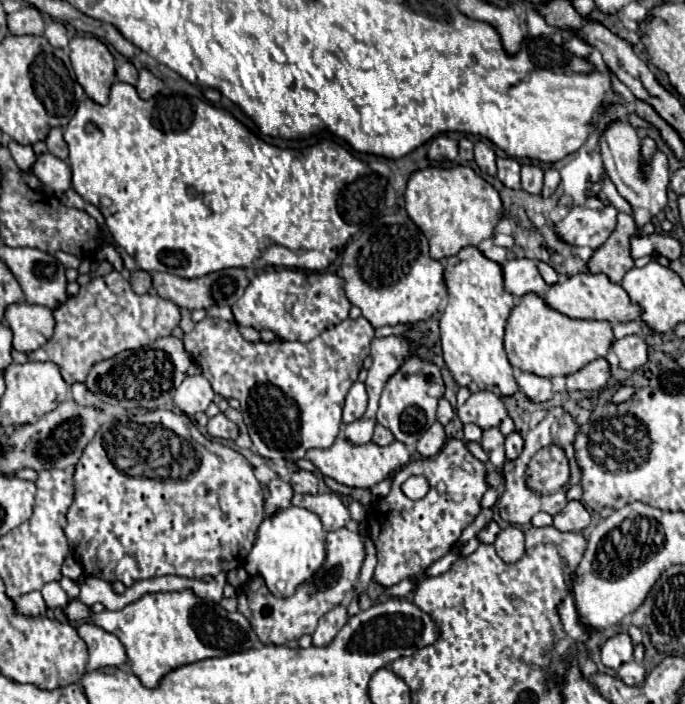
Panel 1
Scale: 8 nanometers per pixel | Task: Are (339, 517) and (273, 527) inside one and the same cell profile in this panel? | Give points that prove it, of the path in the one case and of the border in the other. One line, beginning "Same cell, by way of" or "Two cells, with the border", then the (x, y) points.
Two cells, with the border (292, 505), (301, 508), (307, 508), (308, 511), (314, 512), (321, 519), (321, 522), (324, 526), (324, 531), (327, 531), (328, 533)

